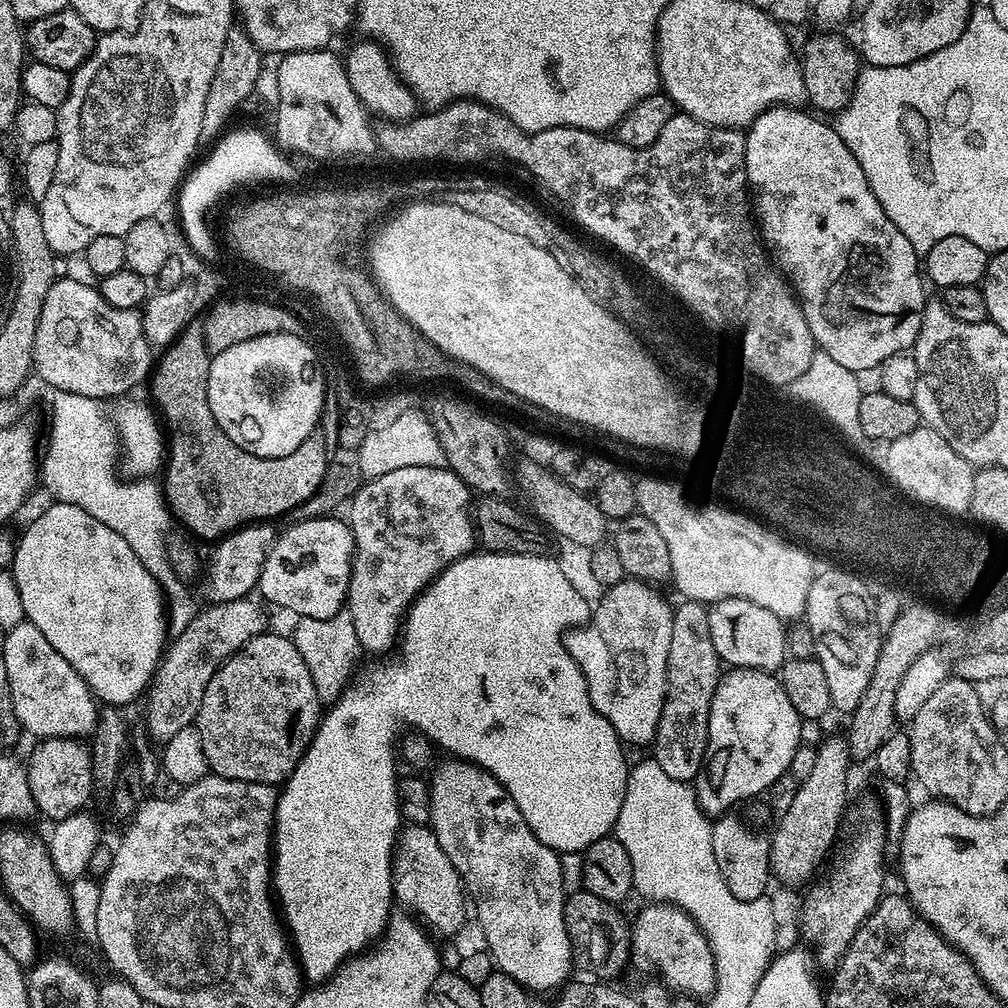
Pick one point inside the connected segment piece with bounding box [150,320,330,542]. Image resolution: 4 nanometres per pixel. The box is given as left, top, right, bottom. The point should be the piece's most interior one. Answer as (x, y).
(213, 486)

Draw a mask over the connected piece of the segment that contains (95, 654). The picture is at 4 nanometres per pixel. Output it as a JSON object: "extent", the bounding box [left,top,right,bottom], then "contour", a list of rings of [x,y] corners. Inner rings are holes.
{"extent":[10,502,169,706],"contour":[[[52,502],[49,505],[49,508],[21,534],[20,540],[18,536],[16,553],[13,554],[10,565],[16,589],[22,598],[25,621],[38,626],[38,630],[42,630],[46,642],[50,642],[50,646],[54,646],[54,650],[58,650],[58,654],[62,654],[62,658],[66,658],[66,662],[70,662],[70,666],[74,666],[76,673],[84,679],[86,686],[101,705],[121,706],[120,704],[128,704],[131,700],[138,699],[139,696],[141,699],[145,695],[148,685],[152,683],[152,675],[156,672],[156,667],[160,665],[160,657],[164,655],[166,641],[169,639],[166,597],[160,583],[152,577],[150,570],[146,570],[146,566],[142,566],[138,554],[134,554],[134,550],[130,550],[130,546],[126,546],[126,538],[122,538],[122,534],[114,534],[114,530],[110,530],[110,526],[102,526],[102,522],[98,522],[98,518],[90,518],[90,514],[86,514],[86,510],[73,504]]]}

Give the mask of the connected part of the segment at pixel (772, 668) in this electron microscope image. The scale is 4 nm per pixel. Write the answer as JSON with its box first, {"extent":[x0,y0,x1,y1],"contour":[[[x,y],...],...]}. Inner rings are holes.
{"extent":[708,598,786,673],"contour":[[[722,598],[708,608],[710,618],[710,638],[714,642],[714,650],[720,655],[725,665],[733,668],[753,668],[763,672],[775,673],[786,659],[786,624],[779,620],[766,606],[758,606],[758,602],[746,602],[746,598]]]}

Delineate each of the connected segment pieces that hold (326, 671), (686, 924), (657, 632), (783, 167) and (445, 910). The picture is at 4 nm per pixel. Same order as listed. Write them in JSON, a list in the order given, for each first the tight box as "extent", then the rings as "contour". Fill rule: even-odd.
[{"extent":[290,610,362,702],"contour":[[[340,610],[333,616],[301,616],[295,622],[296,629],[290,632],[290,638],[298,654],[302,654],[302,662],[306,662],[310,678],[314,678],[314,690],[318,690],[318,698],[321,702],[336,701],[353,679],[358,668],[356,659],[362,656],[358,634],[354,634],[354,618],[350,618],[347,610]]]},{"extent":[630,903,715,998],"contour":[[[645,903],[645,908],[630,924],[630,964],[640,972],[648,972],[653,968],[655,975],[663,980],[664,987],[684,998],[708,998],[715,990],[715,960],[711,946],[702,930],[696,925],[694,918],[672,904]]]},{"extent":[562,578,673,745],"contour":[[[625,578],[617,584],[611,585],[607,589],[608,592],[600,600],[600,605],[593,607],[590,612],[590,619],[587,624],[577,626],[564,633],[562,639],[564,641],[564,649],[570,654],[570,658],[574,658],[574,662],[582,670],[582,674],[586,678],[586,686],[590,694],[590,702],[594,706],[594,710],[598,710],[598,714],[602,714],[602,718],[606,718],[606,722],[610,722],[610,726],[614,726],[614,730],[619,734],[621,741],[625,745],[644,744],[651,745],[652,740],[656,736],[658,730],[658,718],[662,716],[662,706],[666,698],[666,690],[668,689],[668,679],[666,678],[666,658],[670,654],[670,630],[672,629],[673,605],[668,605],[666,597],[660,593],[659,587],[653,586],[649,581],[637,580],[635,578]]]},{"extent":[744,106,925,374],"contour":[[[775,106],[763,112],[747,128],[744,137],[746,146],[746,174],[748,175],[748,186],[750,189],[750,200],[754,205],[754,216],[758,221],[758,231],[774,261],[777,269],[786,277],[787,283],[794,289],[795,295],[800,301],[800,306],[804,310],[804,317],[814,334],[819,351],[823,355],[834,358],[838,366],[846,366],[846,370],[857,374],[865,374],[871,370],[879,369],[892,356],[907,353],[916,344],[918,330],[922,326],[924,317],[924,297],[925,277],[922,275],[922,260],[910,246],[906,234],[886,218],[886,210],[874,198],[874,190],[870,190],[870,182],[866,182],[866,174],[862,174],[862,166],[858,166],[858,158],[850,154],[846,142],[837,134],[835,127],[831,123],[824,123],[821,117],[813,113],[804,112],[805,109],[790,106]]]},{"extent":[392,824,466,936],"contour":[[[414,824],[403,829],[402,835],[396,841],[396,851],[392,853],[392,891],[395,899],[399,903],[401,900],[405,904],[403,907],[417,921],[427,925],[433,933],[436,931],[440,936],[452,936],[464,924],[464,904],[466,908],[464,881],[460,879],[458,870],[454,870],[450,858],[446,858],[446,850],[438,846],[438,838],[433,834],[431,827]]]}]

